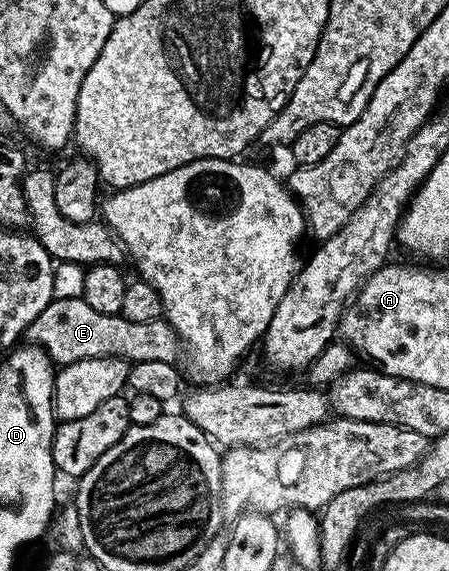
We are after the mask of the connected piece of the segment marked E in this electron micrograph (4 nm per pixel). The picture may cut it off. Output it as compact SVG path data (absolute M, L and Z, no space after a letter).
M54 298L53 302L47 305L47 309L43 309L43 313L39 313L39 317L35 317L35 321L28 329L27 339L32 346L42 347L57 365L83 361L91 357L111 357L112 355L133 363L167 361L176 364L178 362L177 354L182 354L183 351L183 344L177 337L177 331L168 319L162 317L155 321L127 321L121 314L99 313L96 309L91 309L91 305L87 305L87 301L83 298Z

